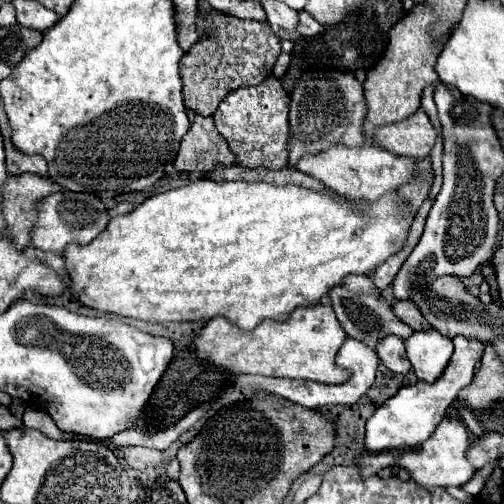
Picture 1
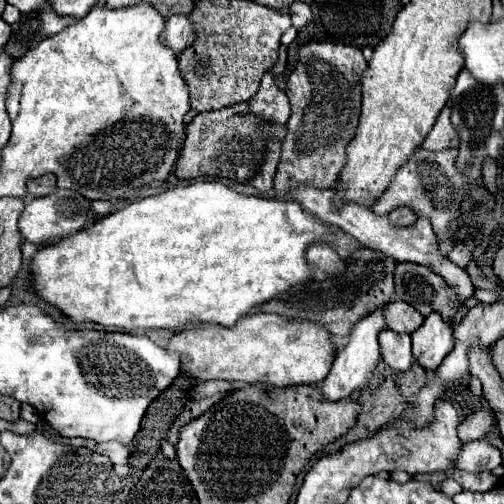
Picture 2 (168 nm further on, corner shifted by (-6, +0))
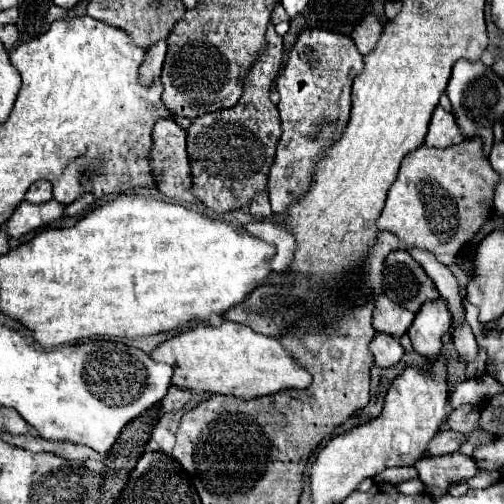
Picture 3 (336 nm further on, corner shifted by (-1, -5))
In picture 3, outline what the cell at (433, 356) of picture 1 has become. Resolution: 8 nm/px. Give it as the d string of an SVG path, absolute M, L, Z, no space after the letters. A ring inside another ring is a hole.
M442 297L438 301L426 301L416 313L412 327L408 329L412 347L420 355L434 359L442 349L440 337L450 329L450 325L452 317L450 309L446 309L446 301L442 301Z

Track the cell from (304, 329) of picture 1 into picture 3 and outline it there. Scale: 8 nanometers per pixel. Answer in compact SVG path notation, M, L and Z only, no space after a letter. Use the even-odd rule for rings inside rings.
M224 321L220 327L196 325L184 333L174 335L170 341L160 343L150 357L172 365L172 385L192 393L218 393L238 399L254 399L282 389L306 389L310 373L302 369L276 341L254 333L250 327Z

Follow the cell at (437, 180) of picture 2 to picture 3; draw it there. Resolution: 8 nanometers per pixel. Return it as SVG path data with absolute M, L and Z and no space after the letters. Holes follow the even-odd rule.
M474 137L470 141L462 141L460 145L452 145L446 149L430 149L426 145L420 145L418 149L410 151L400 167L398 179L388 191L386 205L382 209L382 215L378 219L380 231L394 233L406 247L418 247L426 249L436 255L436 259L444 265L452 265L458 251L464 243L468 243L478 229L484 225L484 221L490 217L494 207L494 189L500 183L500 175L492 169L488 157L482 153L482 139Z

